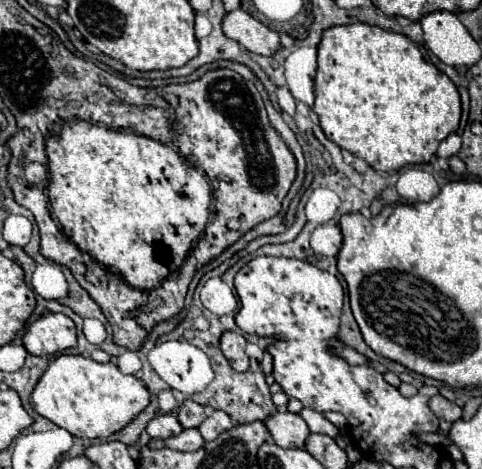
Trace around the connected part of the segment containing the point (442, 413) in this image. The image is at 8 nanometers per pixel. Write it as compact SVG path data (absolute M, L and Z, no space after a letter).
M440 394L432 396L430 398L430 410L442 418L442 420L448 420L448 422L456 422L462 418L462 408L456 404L456 402L450 402L446 398L442 398Z

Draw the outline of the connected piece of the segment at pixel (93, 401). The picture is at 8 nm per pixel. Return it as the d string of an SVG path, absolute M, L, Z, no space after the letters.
M62 354L50 360L48 370L32 392L34 412L78 438L108 438L128 426L148 404L150 392L136 376L122 374L112 362L100 364L74 354Z

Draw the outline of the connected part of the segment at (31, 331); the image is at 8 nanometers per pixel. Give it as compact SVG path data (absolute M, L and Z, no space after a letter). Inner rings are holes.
M44 314L24 334L24 348L34 356L52 356L76 346L76 326L64 314Z

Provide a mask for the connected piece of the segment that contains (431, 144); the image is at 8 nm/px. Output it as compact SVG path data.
M356 22L328 28L318 44L318 72L314 82L314 112L320 118L326 138L350 150L374 170L392 172L408 164L426 164L436 154L440 142L456 132L460 124L460 96L452 80L428 62L408 36L378 26Z

